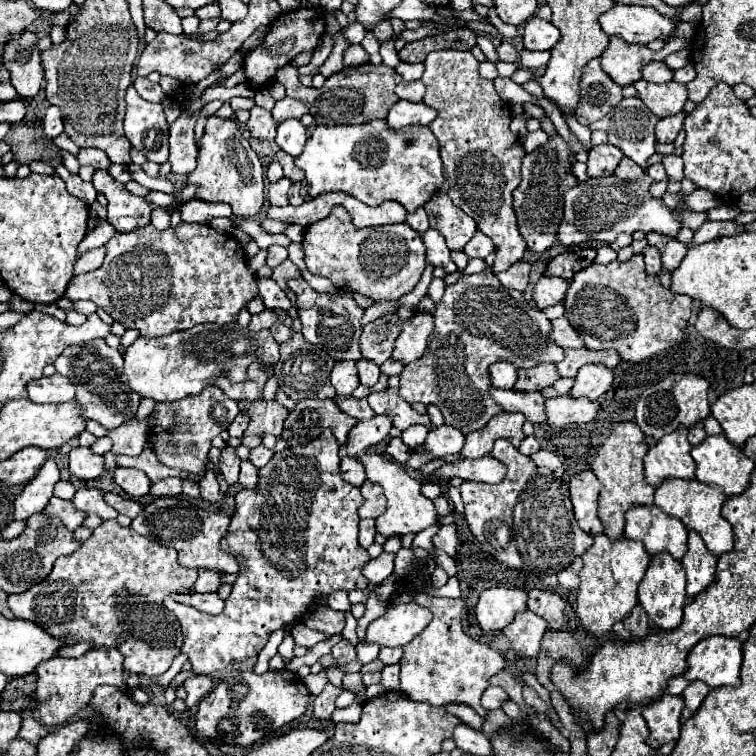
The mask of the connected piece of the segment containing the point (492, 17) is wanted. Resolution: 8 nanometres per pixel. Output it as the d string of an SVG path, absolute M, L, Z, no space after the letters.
M490 7L490 9L488 9L488 19L503 36L515 38L519 35L517 27L504 23L500 18L498 18L496 11L494 11L494 7Z

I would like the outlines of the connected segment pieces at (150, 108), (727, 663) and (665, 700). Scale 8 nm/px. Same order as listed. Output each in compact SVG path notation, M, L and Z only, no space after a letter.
M130 85L126 91L126 139L142 151L148 161L164 163L168 159L168 123L160 103L144 101Z
M708 637L702 639L688 655L686 679L700 679L708 687L722 685L740 687L744 641L738 637Z
M664 695L656 703L650 703L642 709L642 717L650 729L648 745L658 749L670 741L678 741L682 729L682 709L684 699L680 695Z

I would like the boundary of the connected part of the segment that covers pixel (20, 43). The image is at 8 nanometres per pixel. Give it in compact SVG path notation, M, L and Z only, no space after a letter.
M28 29L20 33L20 39L10 39L4 47L4 67L10 73L10 83L24 99L36 97L42 87L44 69L40 53L38 35Z

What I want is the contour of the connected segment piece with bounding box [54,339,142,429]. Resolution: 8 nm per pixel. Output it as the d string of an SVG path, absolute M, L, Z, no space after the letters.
M104 339L88 341L86 345L68 345L58 359L54 361L56 371L60 375L66 375L72 385L76 387L76 403L82 407L82 413L86 419L94 419L106 429L118 427L118 423L126 423L134 417L140 395L136 395L124 377L124 359L122 353L108 347Z

